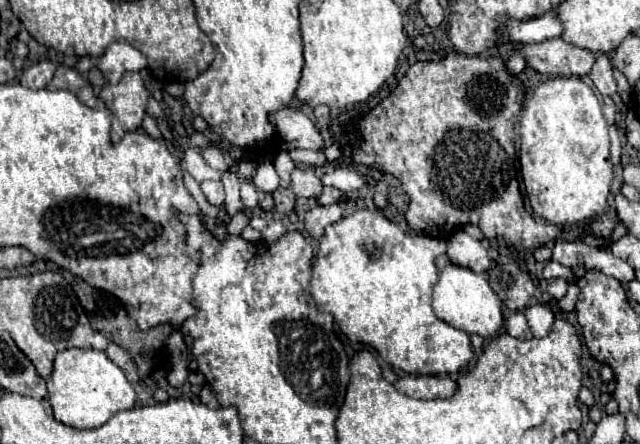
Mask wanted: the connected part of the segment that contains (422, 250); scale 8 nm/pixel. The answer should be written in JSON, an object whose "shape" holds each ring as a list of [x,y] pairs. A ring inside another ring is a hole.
{"shape":[[[362,208],[326,228],[312,270],[310,294],[318,310],[334,316],[348,340],[372,346],[396,370],[418,376],[454,376],[472,362],[474,352],[466,332],[446,324],[432,312],[432,288],[438,282],[436,256],[444,252],[446,242],[442,238],[408,234],[396,222],[384,218],[380,210]]]}

